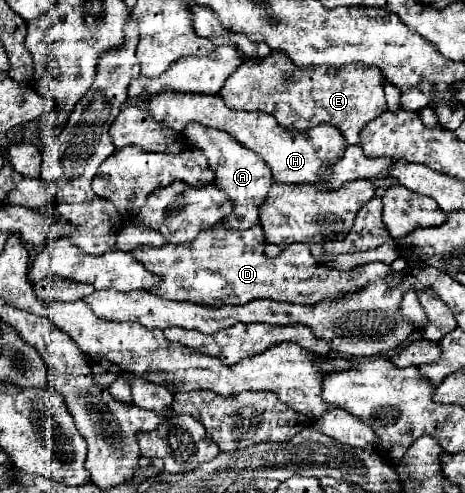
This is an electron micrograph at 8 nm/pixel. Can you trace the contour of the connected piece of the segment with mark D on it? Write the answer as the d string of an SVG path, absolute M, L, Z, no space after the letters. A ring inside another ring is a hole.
M219 224L199 234L191 244L167 244L163 248L139 246L131 254L143 262L149 272L163 278L159 288L151 288L157 296L207 306L247 304L261 298L293 304L319 304L325 298L337 300L353 296L363 284L379 278L387 280L387 276L391 276L391 266L383 262L371 262L353 272L329 270L315 262L308 244L303 243L296 243L296 256L293 256L293 246L287 246L275 260L267 260L263 256L263 238L255 238L255 228L249 228L247 232L223 232Z

